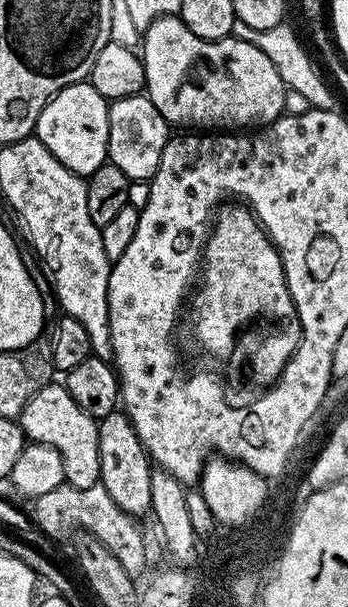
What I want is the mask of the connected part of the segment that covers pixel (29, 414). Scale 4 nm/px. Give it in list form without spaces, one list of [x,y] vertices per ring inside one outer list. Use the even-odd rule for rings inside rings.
[[[62,384],[44,386],[22,408],[18,419],[24,429],[24,437],[28,442],[37,442],[53,446],[62,456],[64,481],[74,488],[94,488],[100,480],[100,461],[98,460],[98,422],[97,419],[86,416],[74,396]]]

